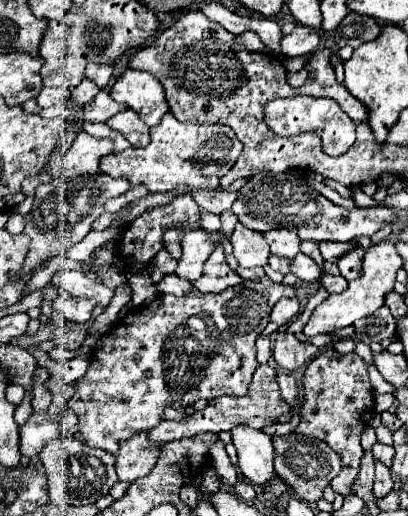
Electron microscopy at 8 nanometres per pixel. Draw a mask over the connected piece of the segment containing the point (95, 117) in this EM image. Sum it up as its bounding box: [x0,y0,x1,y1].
[84,90,126,122]

